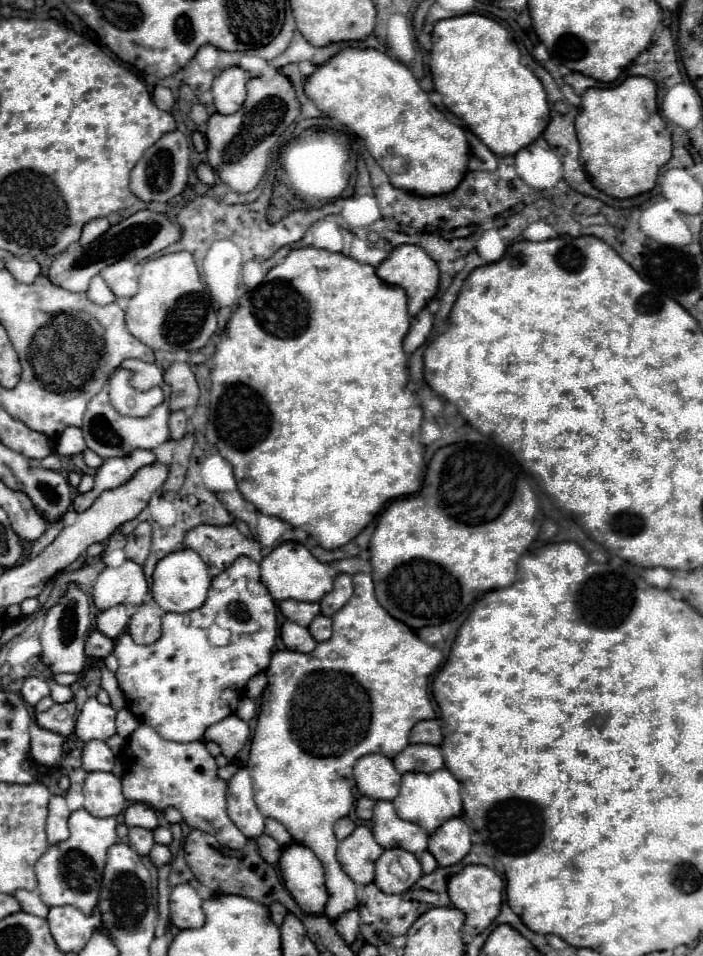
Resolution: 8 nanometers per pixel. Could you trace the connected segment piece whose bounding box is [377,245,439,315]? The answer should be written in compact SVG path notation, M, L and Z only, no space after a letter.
M399 245L377 267L377 275L407 291L409 313L417 315L437 295L439 269L435 261L415 245Z

